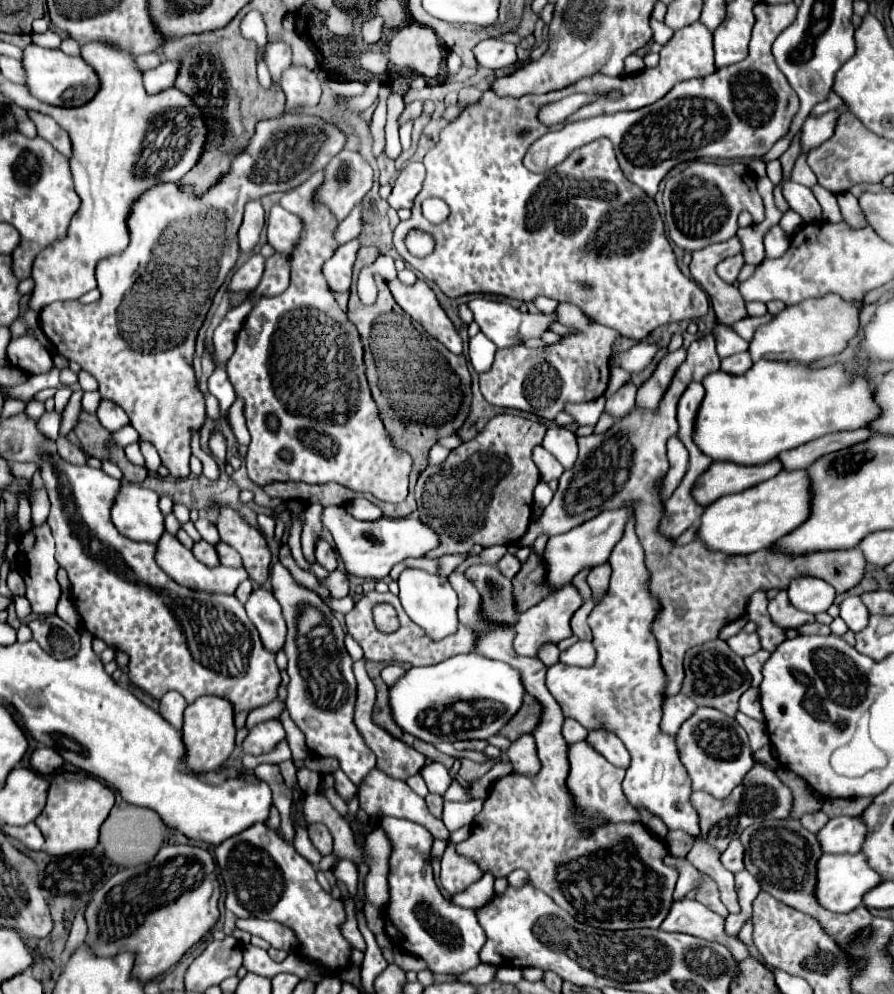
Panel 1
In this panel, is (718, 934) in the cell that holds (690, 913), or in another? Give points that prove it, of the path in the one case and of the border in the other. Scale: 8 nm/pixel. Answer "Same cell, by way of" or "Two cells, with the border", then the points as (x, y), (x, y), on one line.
Same cell, by way of (703, 926)

